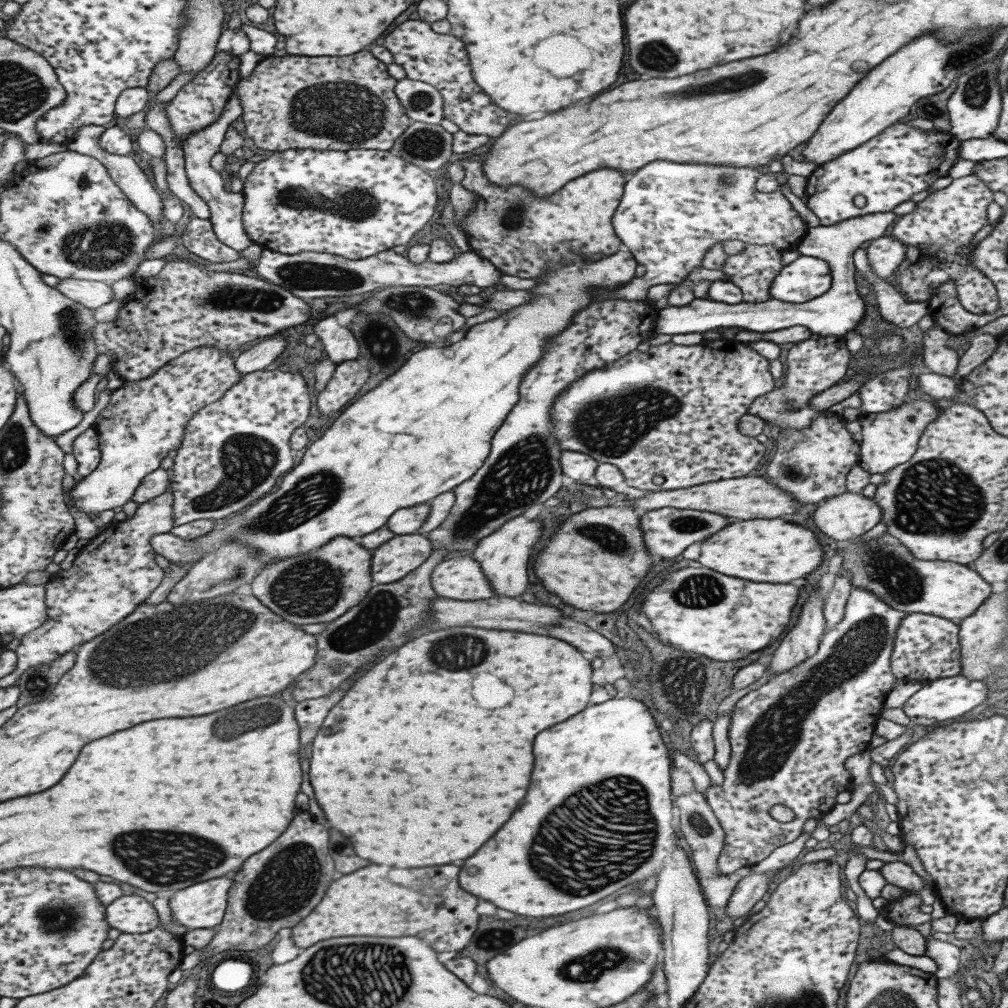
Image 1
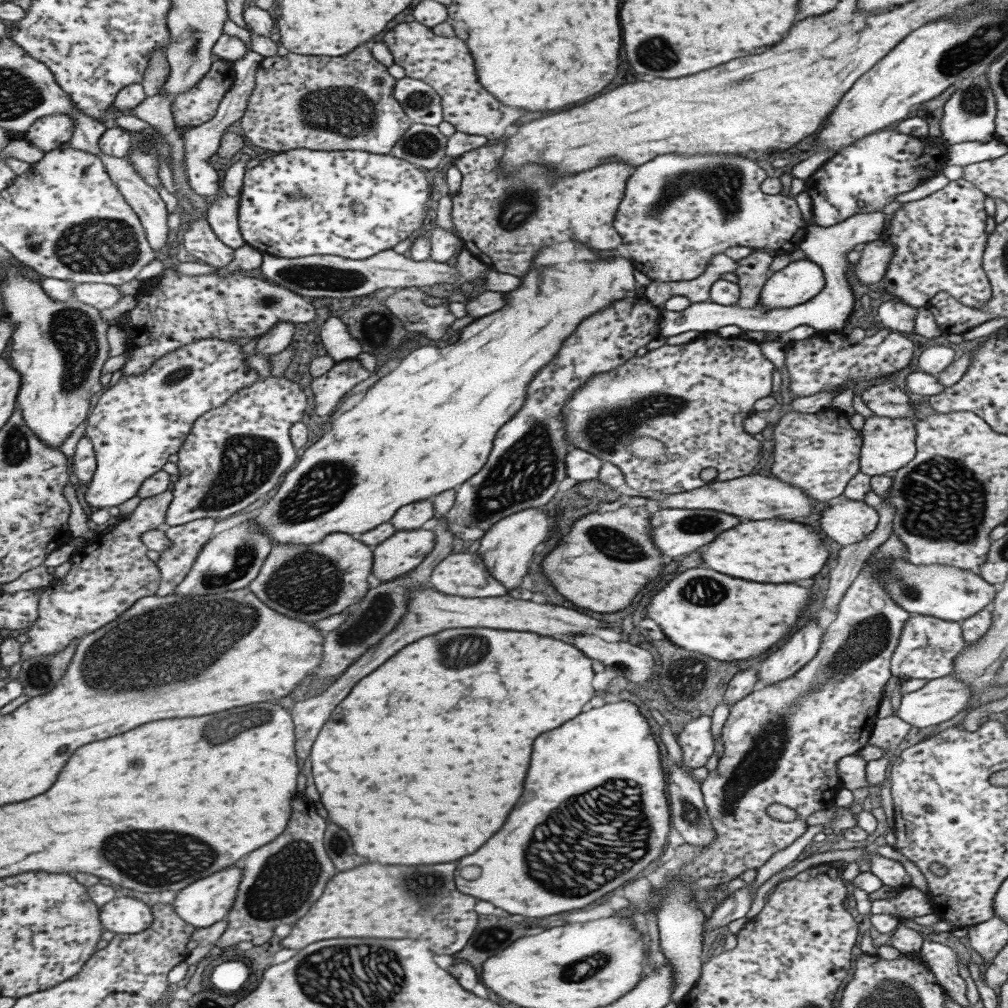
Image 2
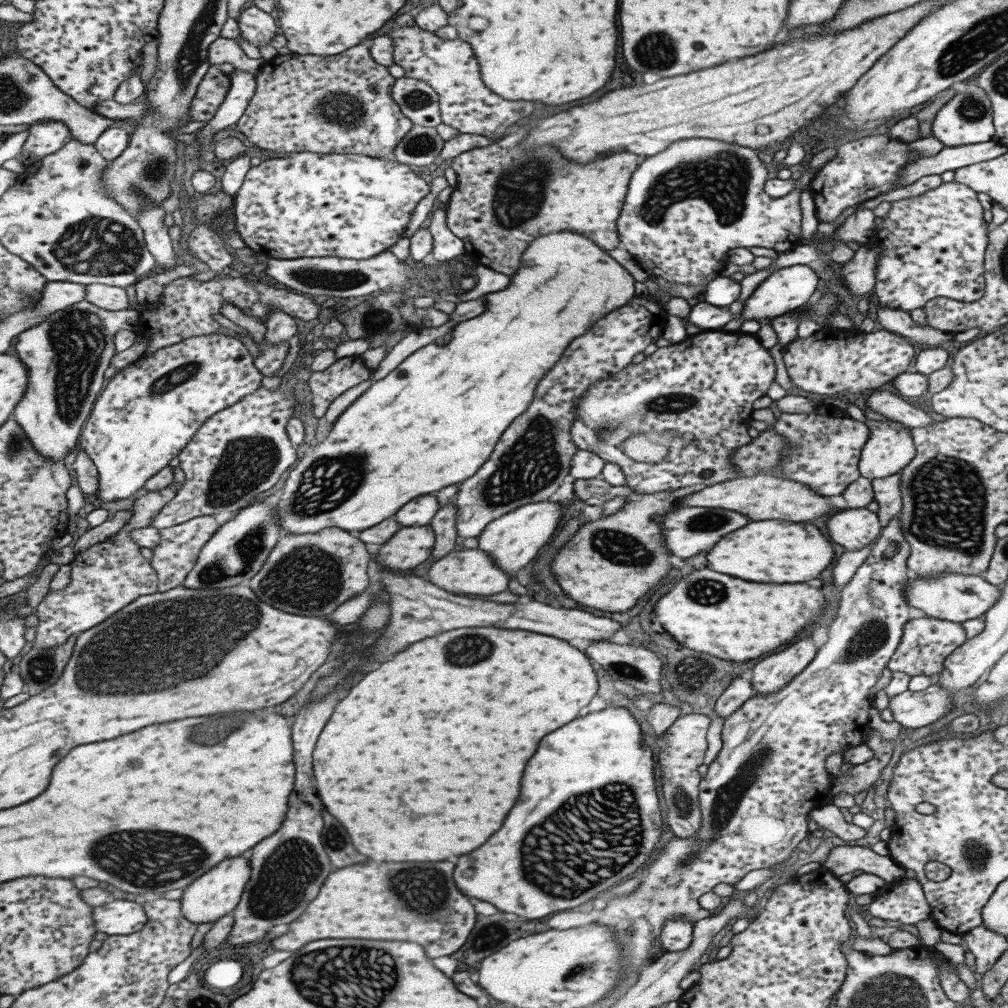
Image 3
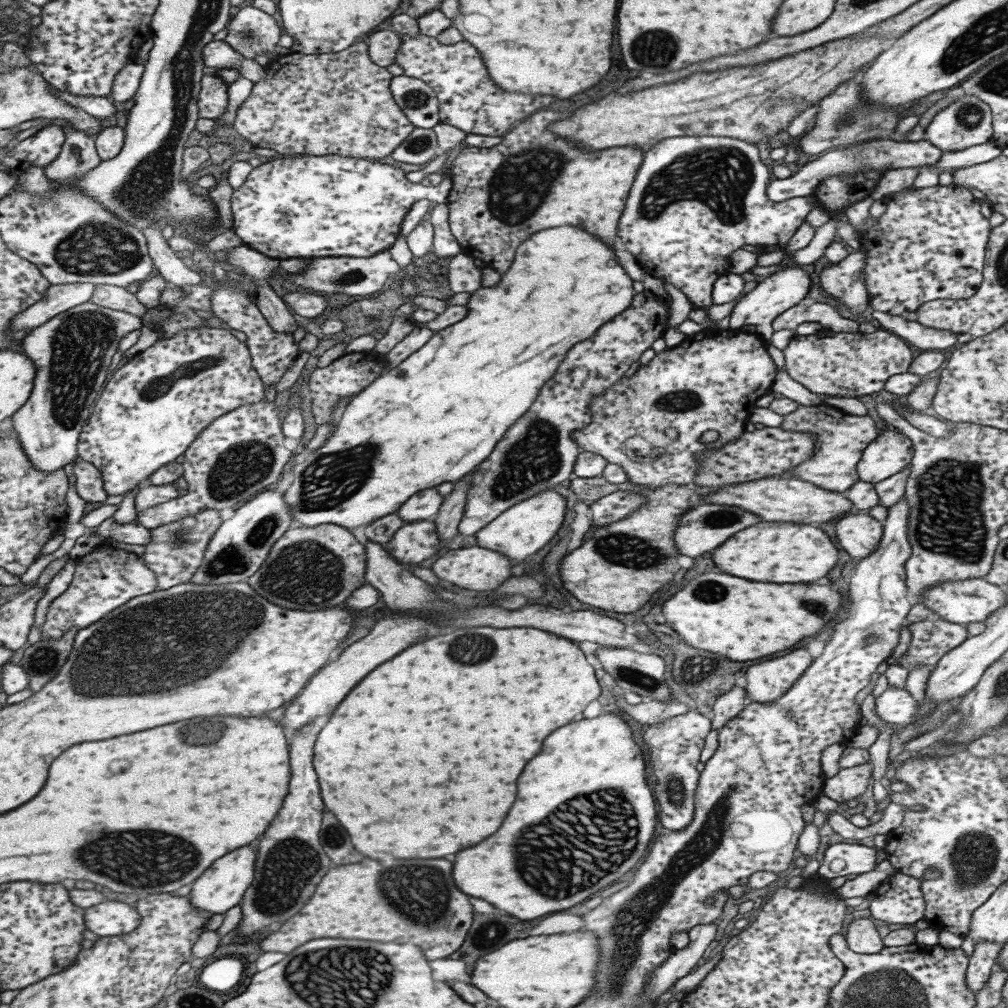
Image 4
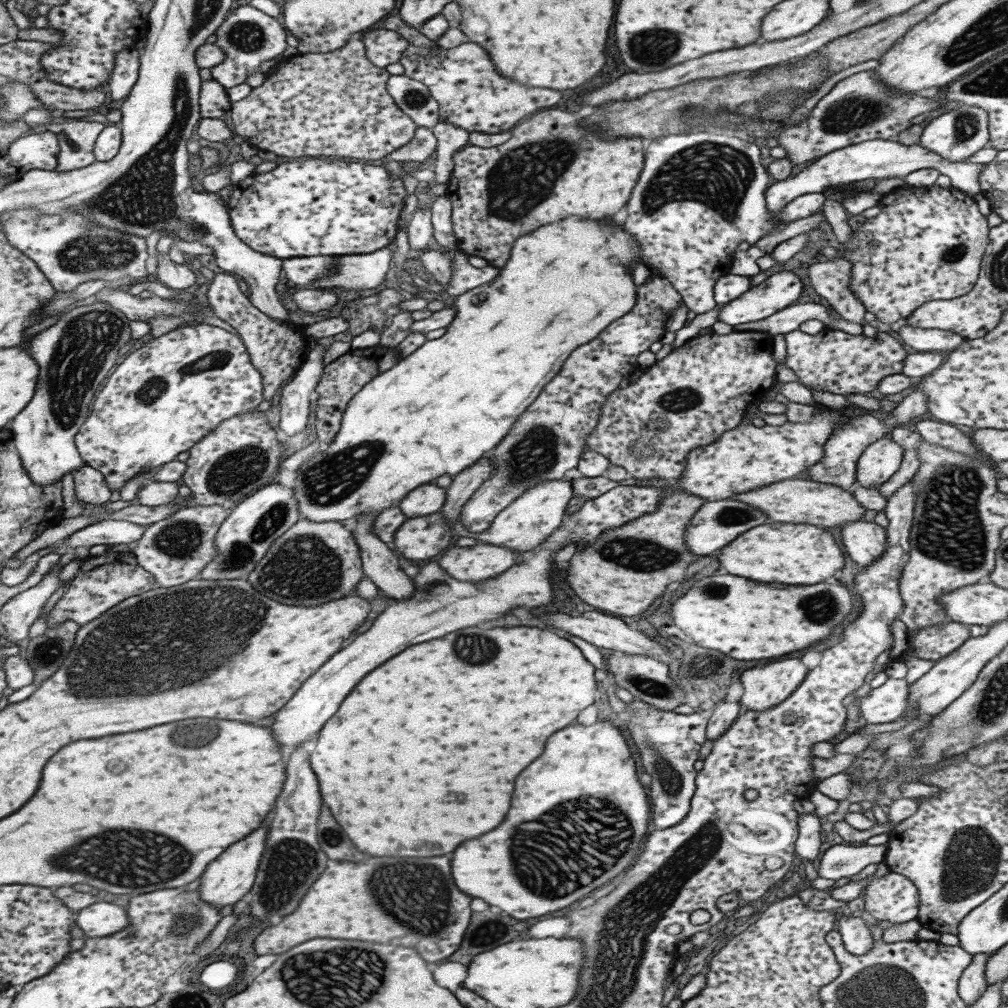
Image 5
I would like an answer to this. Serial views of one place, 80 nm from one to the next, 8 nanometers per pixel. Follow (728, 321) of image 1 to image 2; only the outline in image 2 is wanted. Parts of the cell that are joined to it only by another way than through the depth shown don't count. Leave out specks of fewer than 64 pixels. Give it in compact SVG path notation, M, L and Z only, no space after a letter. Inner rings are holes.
M875 211L854 214L830 227L807 225L799 249L803 251L805 258L820 266L824 285L813 298L803 304L789 308L770 308L757 303L751 308L745 308L737 303L723 306L709 300L693 302L681 312L670 310L663 312L661 309L661 321L657 323L658 334L666 339L668 336L677 336L687 331L695 331L699 334L713 333L725 326L735 326L740 332L787 332L802 325L811 326L815 332L840 332L847 323L846 318L851 312L854 301L845 277L845 272L849 268L846 252L851 252L851 248L857 244L877 240L887 219L888 216L882 211Z

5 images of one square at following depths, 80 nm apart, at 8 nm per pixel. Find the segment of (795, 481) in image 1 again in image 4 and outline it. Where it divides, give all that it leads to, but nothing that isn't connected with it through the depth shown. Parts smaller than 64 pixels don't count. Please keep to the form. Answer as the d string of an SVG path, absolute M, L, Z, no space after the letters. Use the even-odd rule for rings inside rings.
M827 399L819 405L799 405L793 412L782 416L779 427L789 432L804 432L814 436L814 453L810 458L790 468L793 477L826 491L843 493L858 481L856 464L862 450L878 435L875 422L868 416L851 416L836 409Z

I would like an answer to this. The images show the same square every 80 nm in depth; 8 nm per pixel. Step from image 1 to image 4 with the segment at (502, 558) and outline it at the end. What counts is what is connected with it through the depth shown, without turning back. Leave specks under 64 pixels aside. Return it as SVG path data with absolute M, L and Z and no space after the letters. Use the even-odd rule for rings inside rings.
M553 487L539 491L536 495L516 502L475 533L476 544L503 554L512 565L522 562L543 548L555 536L561 528L566 510L565 498L555 492Z

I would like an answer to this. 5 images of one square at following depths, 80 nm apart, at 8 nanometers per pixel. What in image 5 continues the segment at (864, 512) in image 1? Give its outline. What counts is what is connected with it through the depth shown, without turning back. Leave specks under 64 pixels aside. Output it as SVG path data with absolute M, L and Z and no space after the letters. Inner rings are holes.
M869 517L844 524L840 533L845 552L859 568L867 567L885 551L885 531Z

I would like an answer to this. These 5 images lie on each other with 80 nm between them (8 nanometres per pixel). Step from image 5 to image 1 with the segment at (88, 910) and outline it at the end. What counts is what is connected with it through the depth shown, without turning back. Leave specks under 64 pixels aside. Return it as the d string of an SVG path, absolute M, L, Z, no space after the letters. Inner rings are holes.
M121 895L104 905L104 917L110 928L127 935L141 934L158 925L151 903L138 895Z

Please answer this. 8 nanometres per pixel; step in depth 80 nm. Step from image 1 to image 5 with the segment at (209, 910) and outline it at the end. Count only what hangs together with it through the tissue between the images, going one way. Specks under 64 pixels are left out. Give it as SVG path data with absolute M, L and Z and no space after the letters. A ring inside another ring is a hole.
M268 821L263 822L259 828L255 828L255 832L249 832L245 838L233 842L229 848L225 848L225 852L221 852L221 856L217 856L217 860L213 860L205 868L205 872L199 876L201 883L197 888L201 900L217 907L219 910L227 904L233 905L249 892L249 889L253 886L257 867L264 851L265 839L268 835Z

